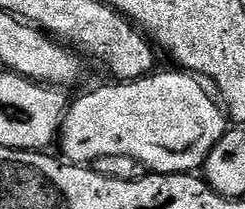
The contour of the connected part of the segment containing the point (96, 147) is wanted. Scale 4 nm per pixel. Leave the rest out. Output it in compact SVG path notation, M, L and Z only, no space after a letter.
M159 72L138 81L103 85L76 101L74 98L58 129L57 145L63 148L62 156L70 164L84 167L113 155L129 155L151 173L202 170L214 145L228 131L229 118L212 90L196 74Z

